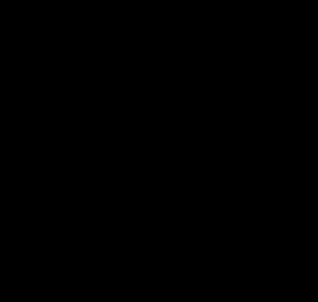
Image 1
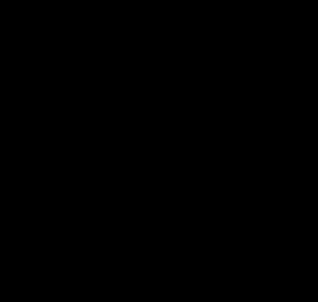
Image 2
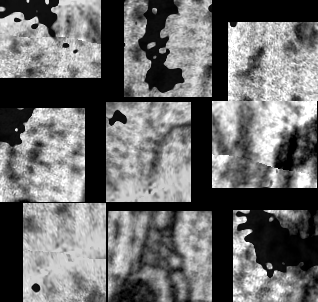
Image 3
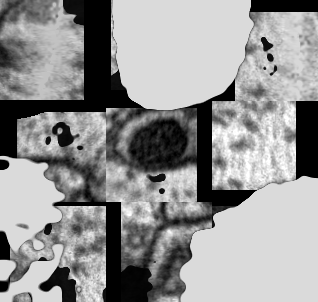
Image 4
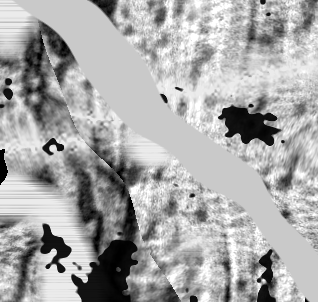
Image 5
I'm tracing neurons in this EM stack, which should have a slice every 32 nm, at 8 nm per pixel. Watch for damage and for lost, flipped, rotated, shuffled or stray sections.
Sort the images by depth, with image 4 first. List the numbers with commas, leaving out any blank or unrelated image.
4, 3, 5

